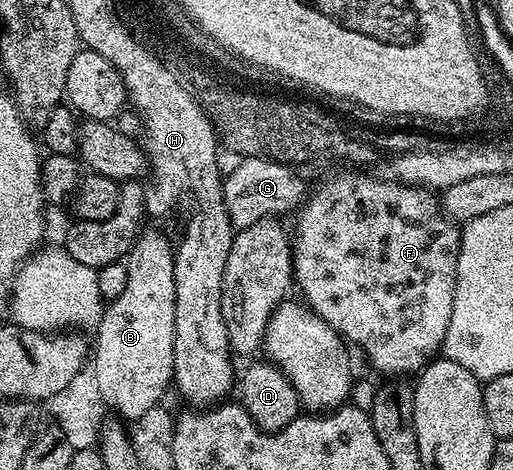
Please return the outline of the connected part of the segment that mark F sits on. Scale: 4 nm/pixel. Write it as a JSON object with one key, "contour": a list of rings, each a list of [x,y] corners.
{"contour":[[[344,172],[329,184],[313,187],[296,218],[296,236],[294,232],[291,241],[292,270],[308,307],[349,345],[362,348],[369,362],[385,372],[385,377],[404,378],[407,372],[419,373],[443,349],[456,289],[461,229],[444,215],[439,199],[429,189],[414,184]]]}

